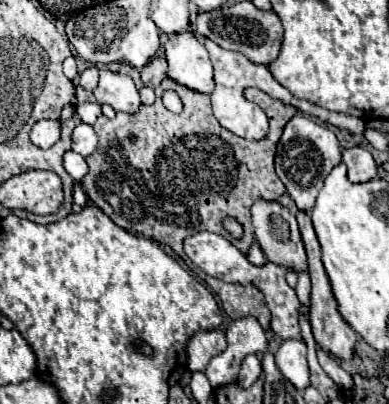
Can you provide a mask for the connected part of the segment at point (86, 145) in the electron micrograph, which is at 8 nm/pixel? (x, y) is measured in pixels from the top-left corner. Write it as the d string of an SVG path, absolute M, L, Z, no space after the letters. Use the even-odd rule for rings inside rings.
M85 123L77 125L73 131L73 151L87 157L95 151L95 147L97 147L97 135L95 135L93 127L85 125Z

